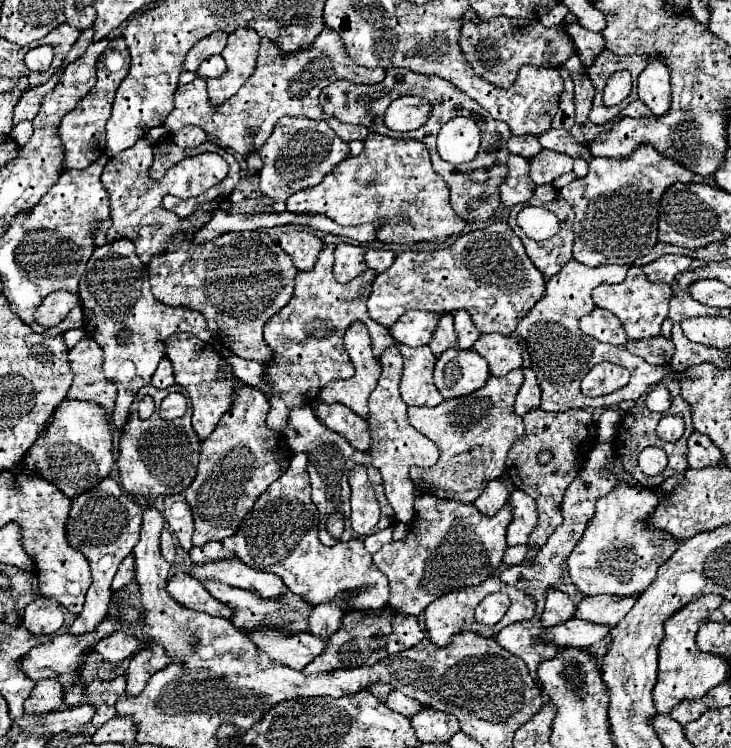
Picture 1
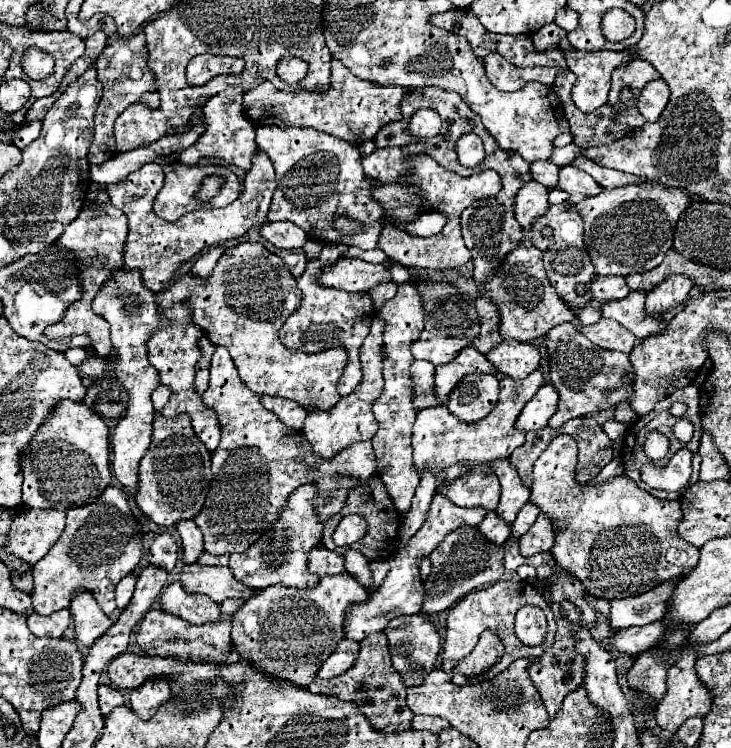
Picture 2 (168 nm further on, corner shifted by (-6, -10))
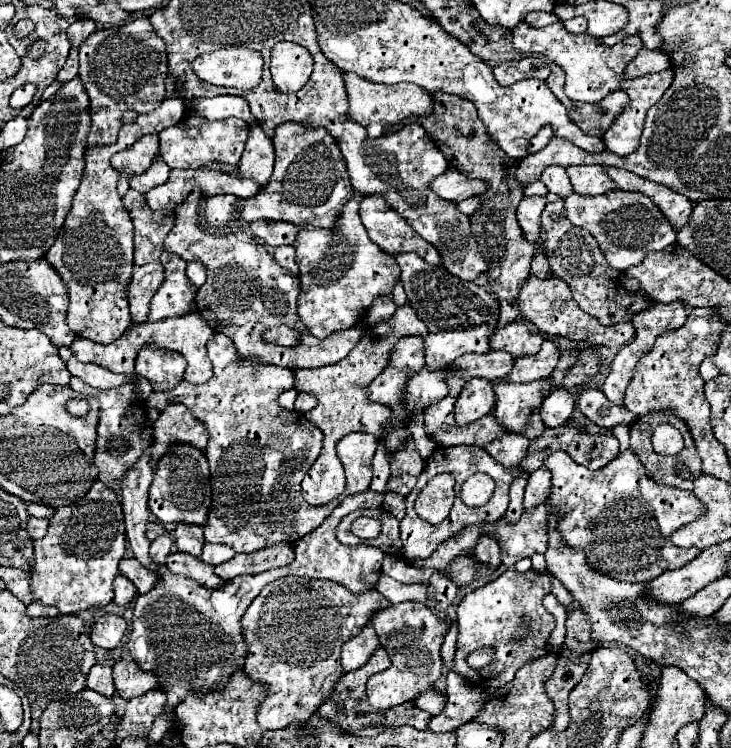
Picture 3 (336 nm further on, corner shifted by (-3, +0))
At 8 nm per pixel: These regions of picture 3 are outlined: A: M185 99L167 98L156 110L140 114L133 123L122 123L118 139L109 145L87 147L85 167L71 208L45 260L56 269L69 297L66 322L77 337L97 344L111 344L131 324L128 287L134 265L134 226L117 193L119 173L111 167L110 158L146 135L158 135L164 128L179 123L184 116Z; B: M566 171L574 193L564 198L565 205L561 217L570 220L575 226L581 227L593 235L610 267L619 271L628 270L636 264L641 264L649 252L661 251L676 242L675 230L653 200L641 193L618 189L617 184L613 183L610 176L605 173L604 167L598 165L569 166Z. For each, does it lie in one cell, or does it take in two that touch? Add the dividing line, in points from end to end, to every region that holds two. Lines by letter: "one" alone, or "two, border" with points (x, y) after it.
A: one
B: two, border (617, 189), (591, 196), (574, 193)

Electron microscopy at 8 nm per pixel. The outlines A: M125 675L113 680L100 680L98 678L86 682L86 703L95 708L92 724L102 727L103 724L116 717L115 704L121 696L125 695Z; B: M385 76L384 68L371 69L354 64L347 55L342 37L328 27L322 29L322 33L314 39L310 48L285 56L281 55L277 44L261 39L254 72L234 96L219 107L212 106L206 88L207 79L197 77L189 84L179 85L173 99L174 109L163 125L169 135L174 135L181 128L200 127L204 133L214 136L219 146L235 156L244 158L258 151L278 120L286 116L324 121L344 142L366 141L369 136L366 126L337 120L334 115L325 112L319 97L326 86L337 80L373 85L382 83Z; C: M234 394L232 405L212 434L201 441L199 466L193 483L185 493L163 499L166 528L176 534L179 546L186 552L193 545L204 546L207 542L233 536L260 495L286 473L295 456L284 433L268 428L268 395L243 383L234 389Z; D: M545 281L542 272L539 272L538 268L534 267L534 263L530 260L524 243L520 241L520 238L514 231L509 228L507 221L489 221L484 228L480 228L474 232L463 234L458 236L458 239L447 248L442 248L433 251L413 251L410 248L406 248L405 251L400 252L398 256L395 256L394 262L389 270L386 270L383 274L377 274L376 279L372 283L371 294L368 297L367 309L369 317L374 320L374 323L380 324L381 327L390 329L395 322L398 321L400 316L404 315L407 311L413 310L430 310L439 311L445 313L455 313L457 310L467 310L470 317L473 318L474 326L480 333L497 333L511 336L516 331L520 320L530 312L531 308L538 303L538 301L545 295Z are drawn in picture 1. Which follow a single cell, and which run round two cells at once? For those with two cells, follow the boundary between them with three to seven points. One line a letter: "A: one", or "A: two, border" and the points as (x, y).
A: one
B: one
C: two, border (185, 493), (185, 500), (190, 508), (193, 521), (191, 538), (193, 544)
D: one

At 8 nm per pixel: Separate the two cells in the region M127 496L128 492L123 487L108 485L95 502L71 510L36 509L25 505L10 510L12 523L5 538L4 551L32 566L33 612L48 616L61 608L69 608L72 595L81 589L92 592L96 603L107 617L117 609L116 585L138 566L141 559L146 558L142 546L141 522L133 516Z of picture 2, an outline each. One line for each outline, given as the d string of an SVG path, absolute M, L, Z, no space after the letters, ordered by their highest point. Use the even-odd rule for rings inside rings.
M108 485L95 502L65 511L64 532L44 558L32 567L33 612L48 616L61 608L69 608L72 595L81 589L92 592L107 617L117 609L116 585L146 558L141 522L133 516L127 496L123 487Z
M25 505L10 511L12 523L4 551L33 567L58 542L65 529L66 513Z

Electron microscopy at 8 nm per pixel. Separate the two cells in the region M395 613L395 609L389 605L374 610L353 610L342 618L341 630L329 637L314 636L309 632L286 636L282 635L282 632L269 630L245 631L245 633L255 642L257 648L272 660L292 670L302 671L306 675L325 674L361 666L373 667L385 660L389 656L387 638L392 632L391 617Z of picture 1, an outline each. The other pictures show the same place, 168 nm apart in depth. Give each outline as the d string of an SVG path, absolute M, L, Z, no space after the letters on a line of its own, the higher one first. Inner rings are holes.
M387 605L380 609L353 610L342 618L341 630L329 636L329 647L317 659L307 664L303 670L306 675L325 674L337 670L348 670L361 666L373 667L389 656L387 638L392 632L391 617L396 611Z
M269 630L245 631L245 633L262 653L292 670L303 670L329 647L329 637L314 636L309 632L292 636Z

